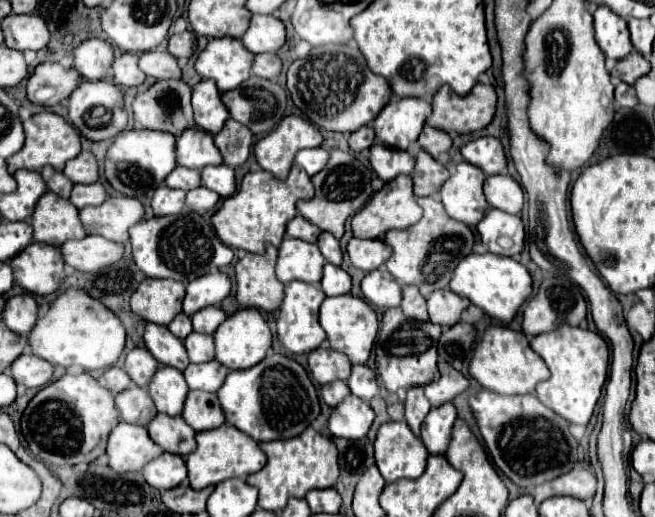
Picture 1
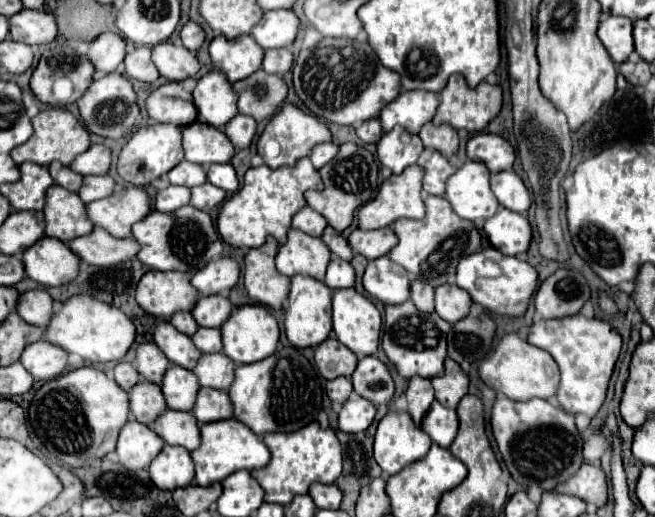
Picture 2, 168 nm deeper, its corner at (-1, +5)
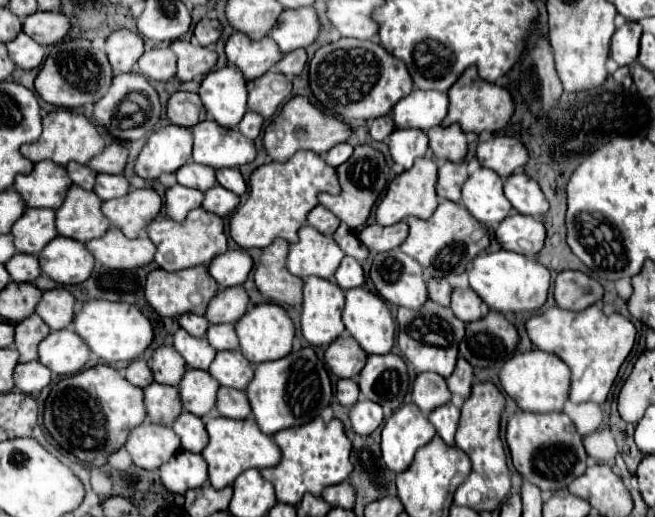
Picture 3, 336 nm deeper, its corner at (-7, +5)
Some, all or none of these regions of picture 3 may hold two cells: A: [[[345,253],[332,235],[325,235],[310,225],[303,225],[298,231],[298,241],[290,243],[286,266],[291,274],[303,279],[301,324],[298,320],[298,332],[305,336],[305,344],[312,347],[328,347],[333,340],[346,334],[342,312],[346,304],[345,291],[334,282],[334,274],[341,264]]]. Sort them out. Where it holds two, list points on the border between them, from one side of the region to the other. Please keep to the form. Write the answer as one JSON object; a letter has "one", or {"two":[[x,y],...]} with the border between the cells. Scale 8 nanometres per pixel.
{"A":{"two":[[303,280],[309,275],[317,275],[332,280]]}}

